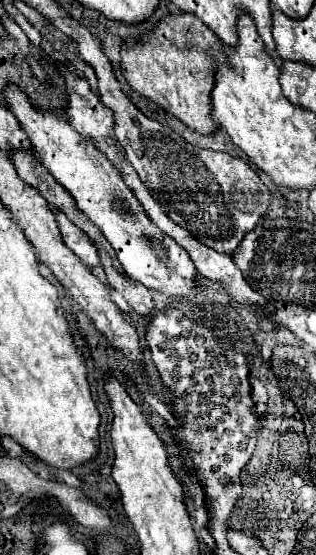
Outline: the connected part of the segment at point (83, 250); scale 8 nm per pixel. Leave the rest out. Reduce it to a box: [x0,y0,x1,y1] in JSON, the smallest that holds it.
[55,211,101,269]

